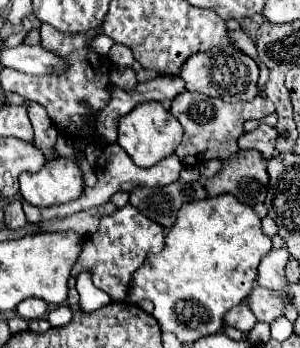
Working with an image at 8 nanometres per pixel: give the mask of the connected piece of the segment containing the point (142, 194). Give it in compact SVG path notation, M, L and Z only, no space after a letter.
M199 181L193 183L171 183L165 187L137 187L131 191L129 203L143 211L149 219L161 223L163 227L171 227L177 217L177 209L185 201L205 199L207 191Z

